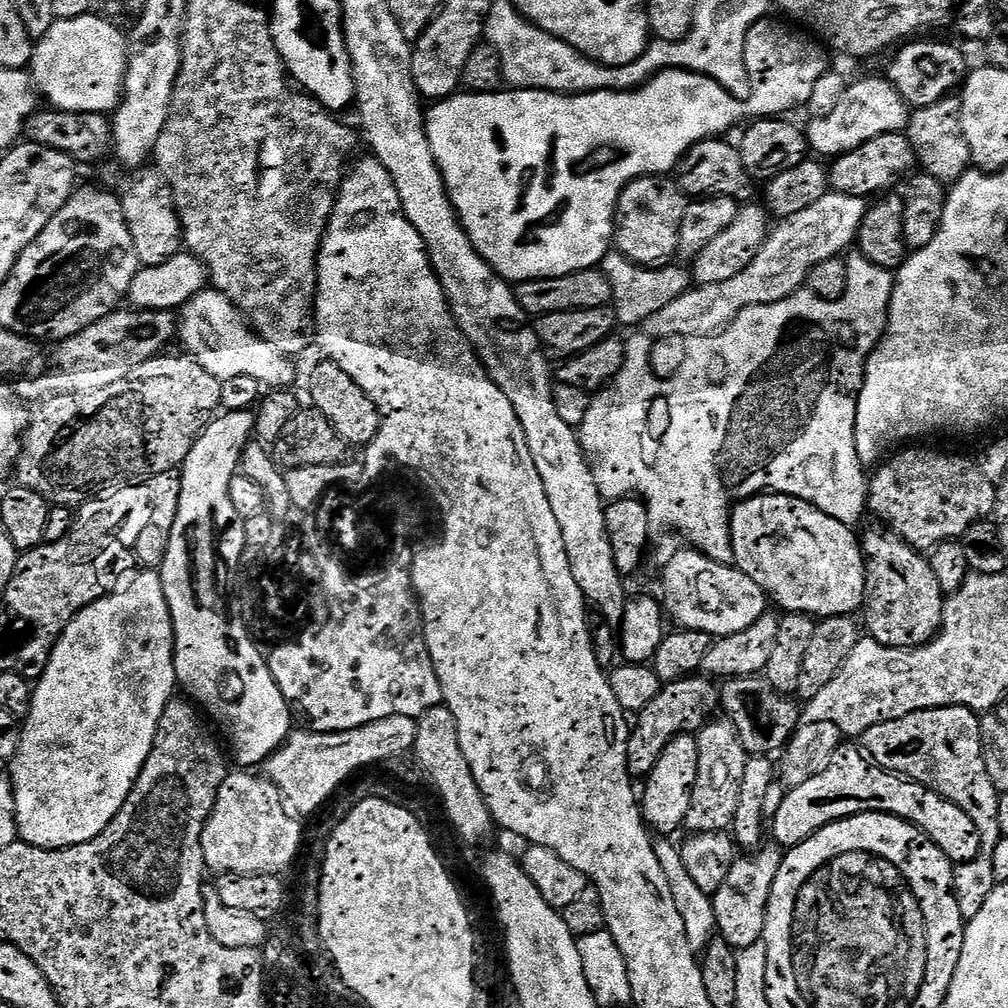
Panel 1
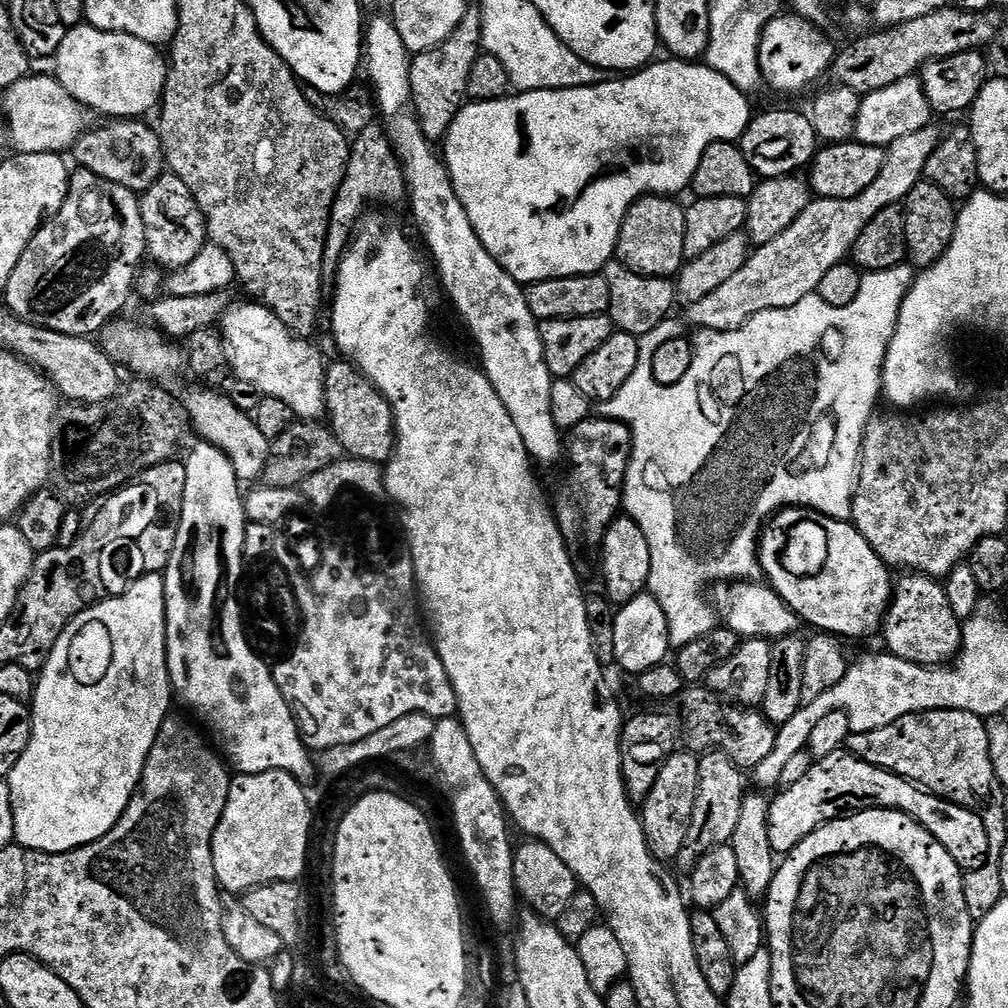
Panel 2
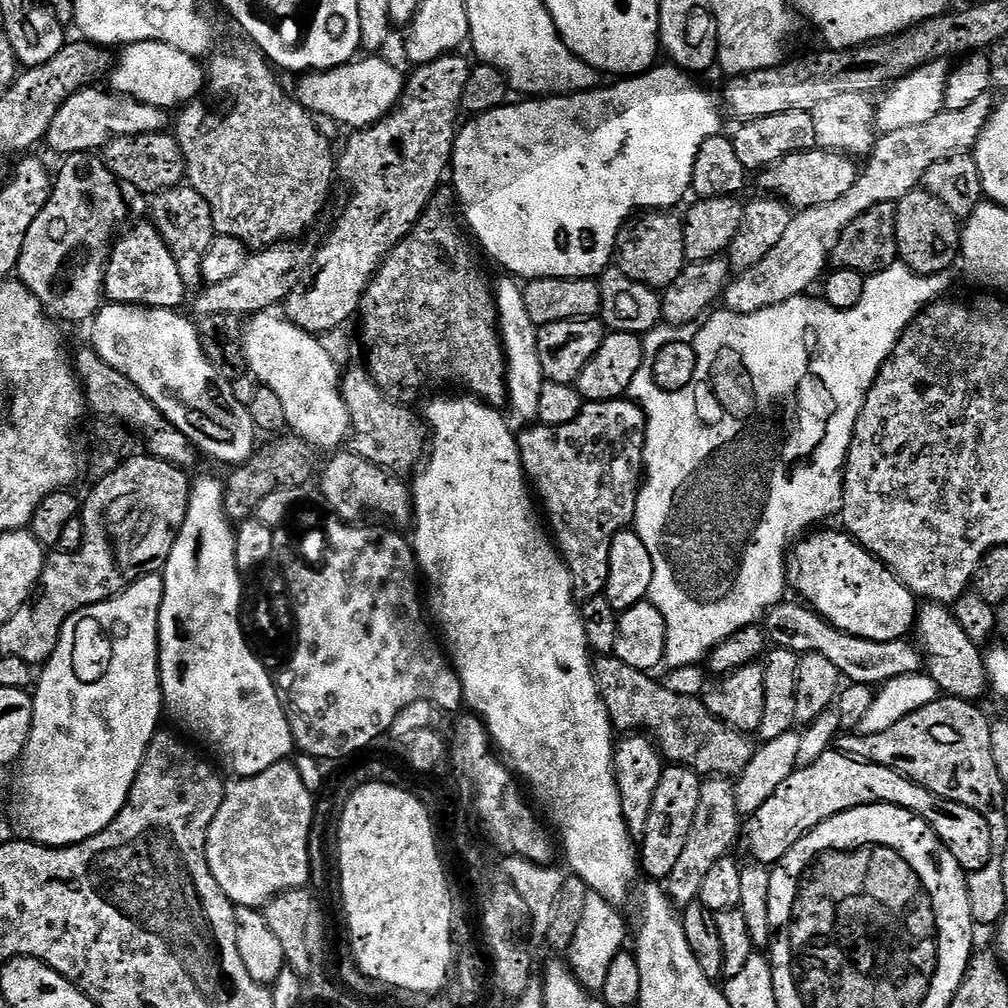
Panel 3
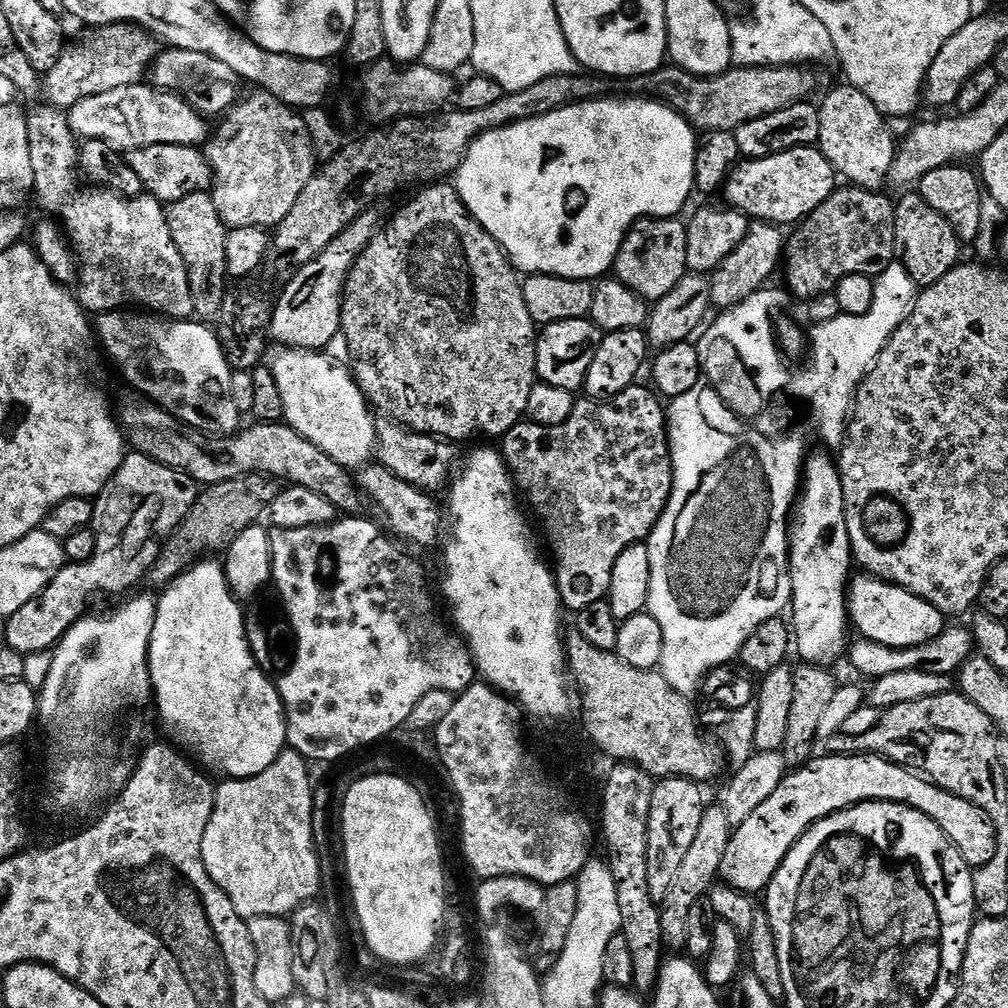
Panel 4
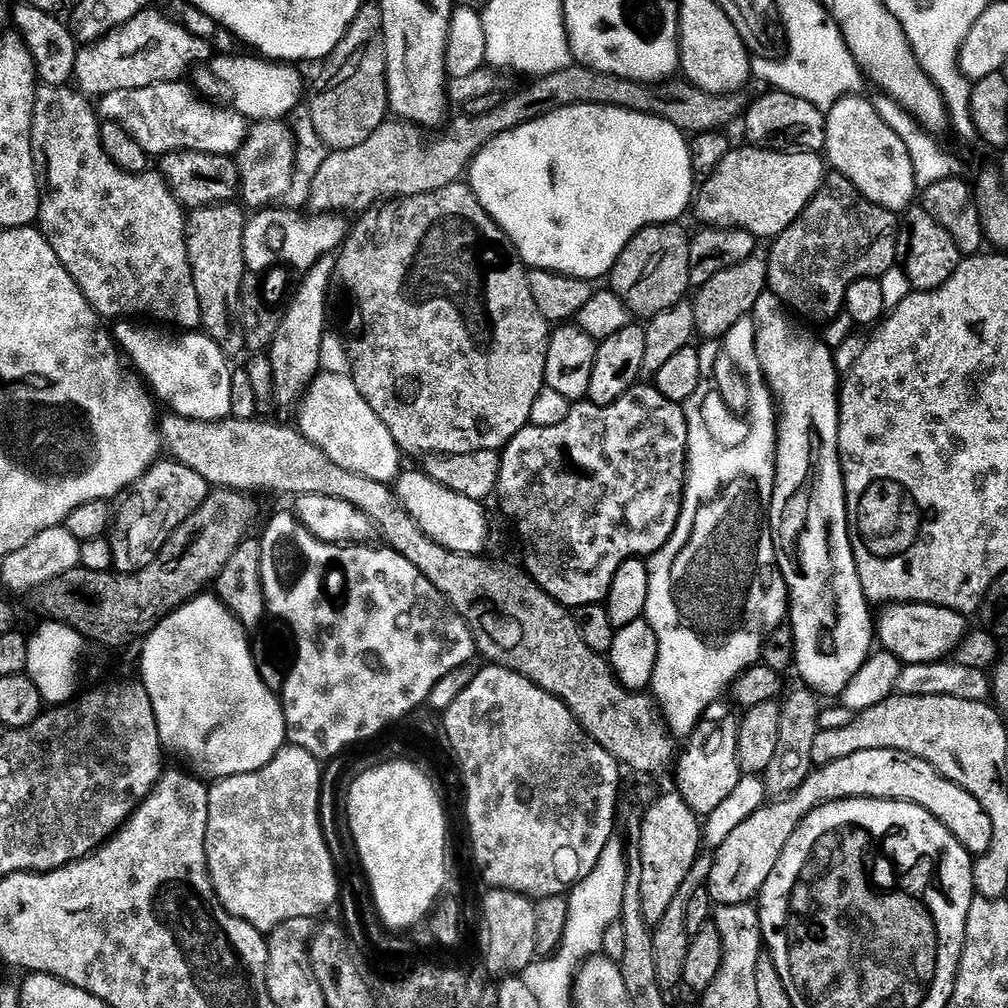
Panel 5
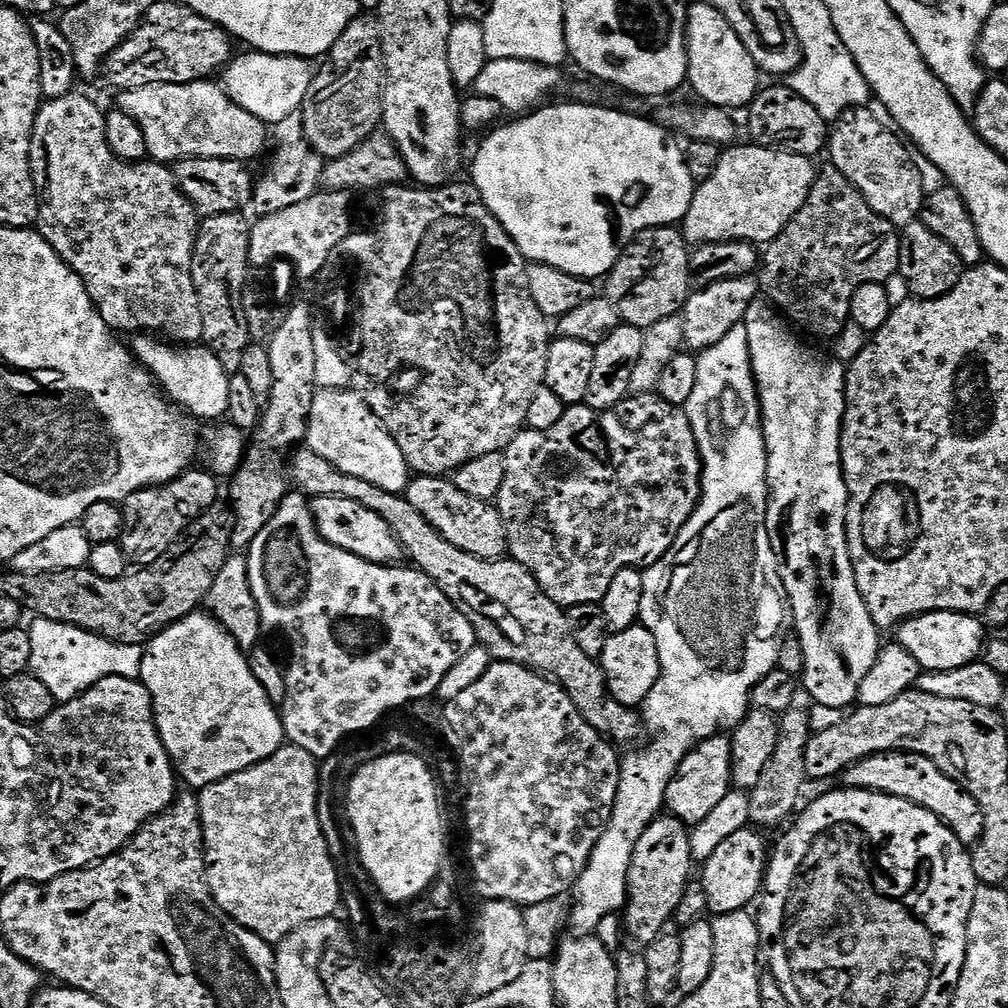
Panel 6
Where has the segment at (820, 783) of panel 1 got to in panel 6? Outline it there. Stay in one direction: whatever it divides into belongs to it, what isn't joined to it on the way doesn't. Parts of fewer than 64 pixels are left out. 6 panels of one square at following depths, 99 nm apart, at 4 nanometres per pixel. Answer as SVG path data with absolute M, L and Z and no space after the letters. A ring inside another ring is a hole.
M884 752L866 757L842 773L842 784L845 788L861 788L871 792L881 792L908 800L911 804L930 810L942 821L965 846L980 843L984 833L984 815L982 806L966 789L950 778L930 758L912 752ZM752 826L738 830L702 864L702 879L709 913L721 916L731 912L743 912L752 899L755 901L761 895L764 874L768 870L770 859L770 844L759 835L761 833Z

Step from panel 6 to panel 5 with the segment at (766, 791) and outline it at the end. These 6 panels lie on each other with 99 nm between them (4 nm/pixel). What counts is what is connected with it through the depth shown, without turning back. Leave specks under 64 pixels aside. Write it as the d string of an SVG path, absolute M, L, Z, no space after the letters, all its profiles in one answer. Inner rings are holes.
M800 686L797 692L792 692L788 697L786 696L783 697L780 704L782 723L778 737L778 751L774 754L773 760L770 761L768 769L762 774L767 791L776 798L783 798L789 792L798 790L798 786L802 786L802 782L806 782L806 778L814 771L812 762L814 738L818 737L821 730L822 704L819 704L821 701L818 699L817 693L807 687Z

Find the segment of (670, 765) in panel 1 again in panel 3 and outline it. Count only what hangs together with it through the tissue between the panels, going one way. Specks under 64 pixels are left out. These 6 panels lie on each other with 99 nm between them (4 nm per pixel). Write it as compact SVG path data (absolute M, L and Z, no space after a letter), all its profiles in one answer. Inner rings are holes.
M679 766L665 767L662 782L658 782L658 790L654 794L654 806L650 806L646 834L638 848L638 863L649 881L667 881L670 870L674 870L678 857L682 855L686 838L690 838L690 826L694 826L701 783L702 778L694 770Z

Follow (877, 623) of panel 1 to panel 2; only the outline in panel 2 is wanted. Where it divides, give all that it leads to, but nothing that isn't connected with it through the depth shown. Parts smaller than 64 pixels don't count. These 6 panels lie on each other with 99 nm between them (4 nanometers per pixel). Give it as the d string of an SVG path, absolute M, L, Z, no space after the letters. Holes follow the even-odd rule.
M904 574L895 581L892 602L884 615L882 633L889 653L906 662L944 666L955 661L961 638L964 636L962 621L950 610L944 585L939 579L919 574Z

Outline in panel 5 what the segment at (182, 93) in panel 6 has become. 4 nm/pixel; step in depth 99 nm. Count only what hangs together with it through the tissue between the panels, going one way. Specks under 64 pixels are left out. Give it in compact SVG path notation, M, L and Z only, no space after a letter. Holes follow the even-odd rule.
M184 82L155 84L138 90L118 90L114 94L106 94L99 97L98 112L107 123L117 124L128 132L152 158L182 150L232 156L244 144L250 127L249 121L231 107L215 108L199 100Z

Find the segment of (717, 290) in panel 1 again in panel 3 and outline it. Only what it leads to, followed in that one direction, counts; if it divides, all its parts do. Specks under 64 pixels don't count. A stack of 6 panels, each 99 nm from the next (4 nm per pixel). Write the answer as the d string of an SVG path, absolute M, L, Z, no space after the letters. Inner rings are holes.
M986 95L963 110L944 110L922 126L906 126L906 130L883 133L865 163L868 165L865 168L863 165L850 191L842 194L838 202L826 202L826 206L797 211L782 242L778 242L778 246L774 246L774 250L770 250L762 262L739 273L725 288L723 307L729 312L750 314L805 295L809 291L808 287L825 275L834 246L838 246L838 238L850 226L850 222L854 222L854 218L866 214L866 210L879 204L895 204L906 193L921 187L926 170L930 170L934 162L962 156L975 149L986 122L992 116L992 99L991 95Z

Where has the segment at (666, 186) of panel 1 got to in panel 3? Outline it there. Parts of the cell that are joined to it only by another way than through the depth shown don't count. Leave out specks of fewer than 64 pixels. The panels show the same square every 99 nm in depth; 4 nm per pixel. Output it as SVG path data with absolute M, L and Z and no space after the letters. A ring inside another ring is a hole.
M644 210L629 219L620 229L614 253L622 274L657 290L669 288L676 281L686 263L684 221L676 214L672 210Z

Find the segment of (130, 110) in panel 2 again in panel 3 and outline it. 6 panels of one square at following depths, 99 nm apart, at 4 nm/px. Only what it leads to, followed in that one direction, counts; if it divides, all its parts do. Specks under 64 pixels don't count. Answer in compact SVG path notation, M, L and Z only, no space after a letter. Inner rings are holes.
M151 40L127 45L121 52L124 53L121 54L120 61L117 64L115 61L110 72L110 88L113 93L150 106L176 110L193 103L199 97L196 95L205 91L206 84L202 79L206 72L205 65L190 54L182 54L182 50L174 50L174 46Z

